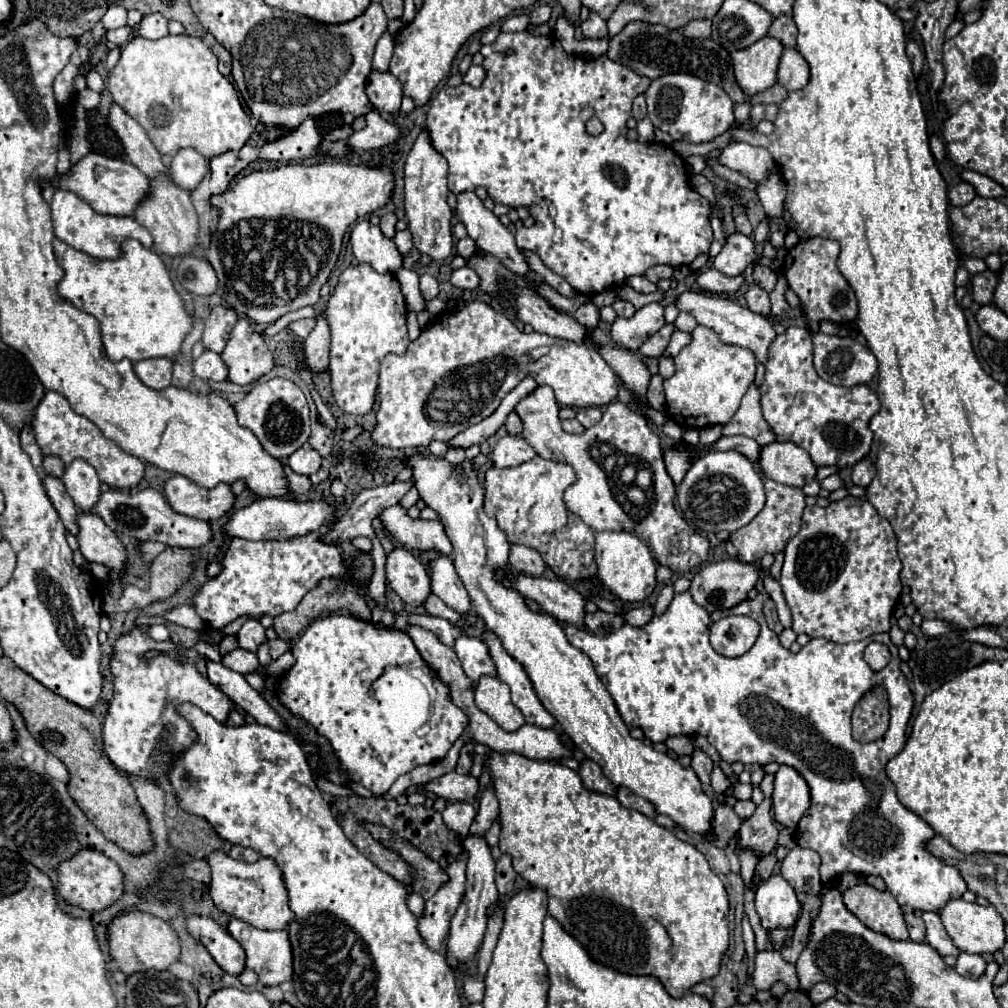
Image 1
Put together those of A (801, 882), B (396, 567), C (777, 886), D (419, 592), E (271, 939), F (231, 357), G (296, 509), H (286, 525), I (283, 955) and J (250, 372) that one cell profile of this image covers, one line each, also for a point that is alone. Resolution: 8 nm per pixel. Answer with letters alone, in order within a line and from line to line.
A
B D
C
E I
F J
G H

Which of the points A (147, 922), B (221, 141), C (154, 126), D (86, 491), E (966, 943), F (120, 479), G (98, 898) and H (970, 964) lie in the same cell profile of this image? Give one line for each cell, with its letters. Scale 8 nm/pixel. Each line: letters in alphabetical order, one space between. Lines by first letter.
A
B C
D
E
F
G
H

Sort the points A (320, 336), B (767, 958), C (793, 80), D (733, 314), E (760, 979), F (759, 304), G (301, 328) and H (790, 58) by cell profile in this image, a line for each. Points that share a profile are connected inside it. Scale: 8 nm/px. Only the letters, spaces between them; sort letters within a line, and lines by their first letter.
A
B E
C H
D
F
G

